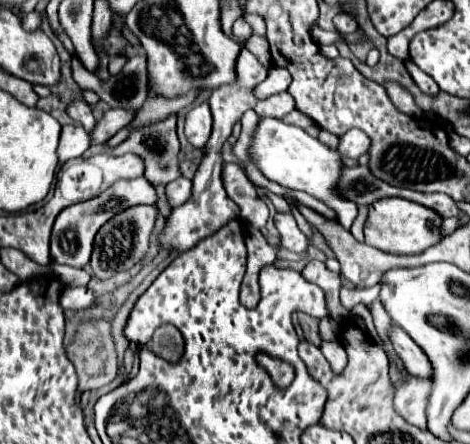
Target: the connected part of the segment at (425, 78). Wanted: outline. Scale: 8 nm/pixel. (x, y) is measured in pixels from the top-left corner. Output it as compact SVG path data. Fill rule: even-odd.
M411 59L405 61L405 67L408 73L410 73L410 77L414 79L414 83L420 87L422 93L426 93L426 95L430 95L430 97L436 97L436 95L440 93L438 83L436 83L430 75L426 75L422 69L418 69Z

